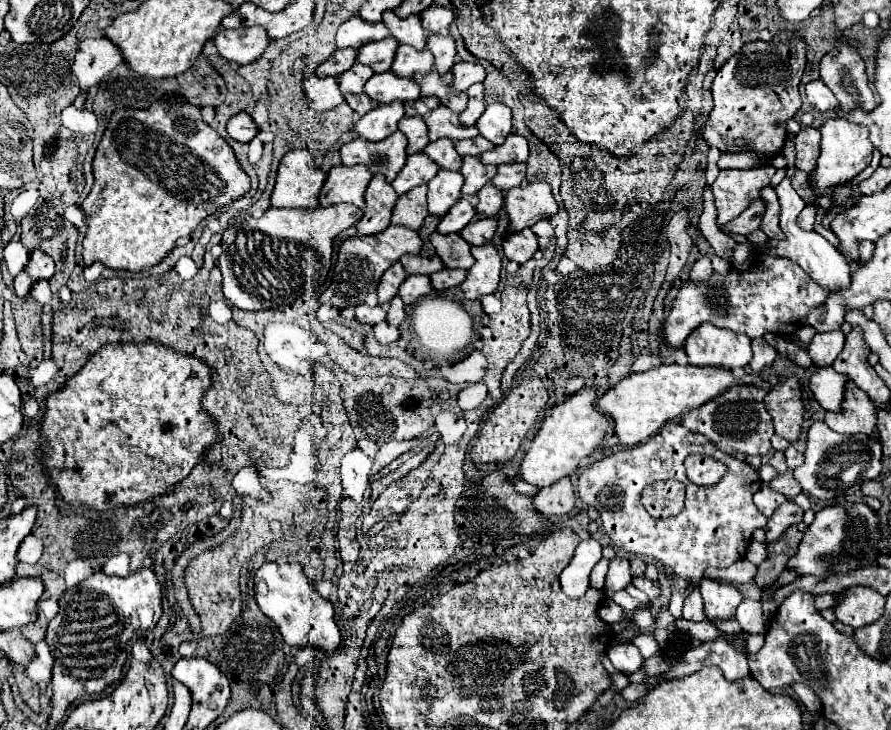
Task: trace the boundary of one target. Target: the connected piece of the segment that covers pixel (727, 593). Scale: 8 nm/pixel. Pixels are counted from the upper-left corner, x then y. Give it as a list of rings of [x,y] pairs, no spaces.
[[[703,578],[699,590],[701,590],[703,602],[705,602],[705,608],[703,608],[705,616],[713,622],[733,618],[739,602],[743,600],[735,586],[721,582],[721,580]]]

